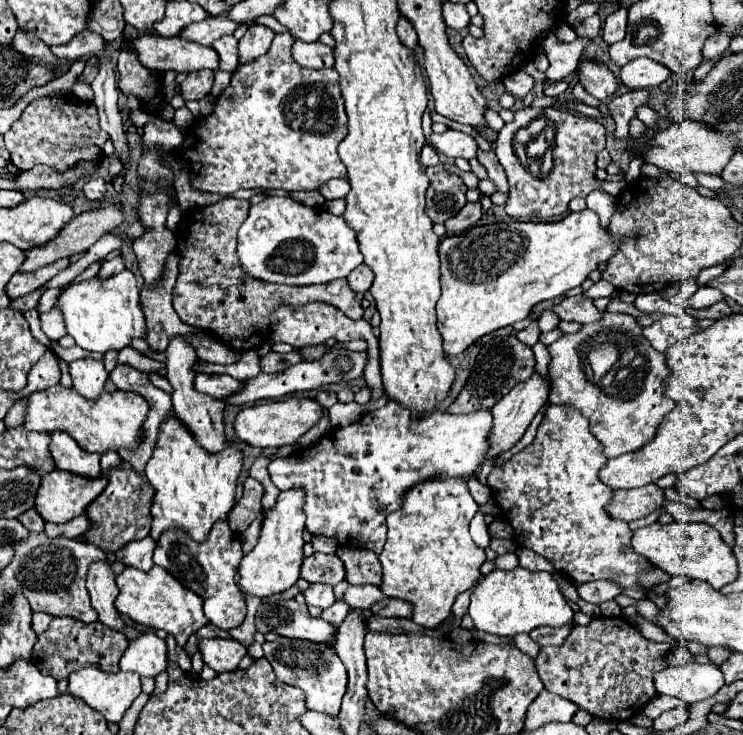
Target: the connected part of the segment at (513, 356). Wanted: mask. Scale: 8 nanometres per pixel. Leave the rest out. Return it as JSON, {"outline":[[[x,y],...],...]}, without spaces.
{"outline":[[[504,336],[504,338],[494,338],[486,342],[476,358],[476,366],[456,398],[456,402],[450,406],[450,412],[454,414],[468,414],[474,410],[490,410],[498,400],[502,400],[518,382],[528,380],[534,372],[534,352],[530,346],[522,344],[516,336]]]}

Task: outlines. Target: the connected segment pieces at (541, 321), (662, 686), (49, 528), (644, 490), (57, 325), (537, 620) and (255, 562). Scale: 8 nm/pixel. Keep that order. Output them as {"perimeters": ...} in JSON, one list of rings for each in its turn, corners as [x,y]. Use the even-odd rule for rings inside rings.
{"perimeters":[[[[544,310],[540,316],[538,316],[538,326],[540,326],[540,332],[548,332],[548,330],[554,330],[556,326],[560,324],[560,318],[558,314],[554,314],[554,310]]],[[[714,662],[686,666],[668,666],[654,676],[658,694],[670,694],[680,698],[684,704],[692,704],[714,696],[724,686],[724,674]]],[[[86,514],[78,516],[78,518],[72,518],[64,524],[54,524],[54,522],[46,522],[46,536],[50,538],[58,538],[58,536],[64,536],[64,538],[80,538],[86,530],[88,530],[88,518]]],[[[648,484],[634,490],[614,490],[614,500],[610,502],[608,512],[618,520],[632,522],[662,508],[664,500],[664,490],[658,484]]],[[[52,310],[48,314],[40,314],[40,326],[42,326],[42,332],[52,340],[58,340],[66,334],[62,316],[58,316],[58,312],[52,312]]],[[[522,566],[504,572],[492,570],[470,596],[468,614],[472,616],[474,628],[496,634],[496,636],[516,636],[528,634],[538,626],[560,628],[574,620],[574,610],[568,606],[566,598],[560,594],[556,580],[550,572],[530,572]]],[[[290,488],[278,494],[276,504],[262,512],[262,532],[254,550],[240,562],[240,586],[244,592],[258,598],[266,598],[276,592],[284,592],[300,578],[300,564],[304,558],[304,514],[306,492],[304,488]]]]}

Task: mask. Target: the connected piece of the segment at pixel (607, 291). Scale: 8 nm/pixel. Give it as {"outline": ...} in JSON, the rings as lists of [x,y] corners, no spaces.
{"outline":[[[600,280],[593,284],[593,286],[583,293],[583,296],[591,299],[598,297],[610,297],[615,291],[615,287],[605,280]]]}

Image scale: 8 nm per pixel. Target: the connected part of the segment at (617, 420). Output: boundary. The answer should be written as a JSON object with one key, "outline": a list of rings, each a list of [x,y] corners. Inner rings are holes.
{"outline":[[[606,312],[600,322],[584,324],[576,334],[564,334],[548,350],[552,356],[548,366],[552,378],[550,404],[578,408],[590,422],[592,434],[604,444],[606,458],[648,444],[662,418],[674,408],[674,402],[664,396],[664,378],[668,376],[664,354],[656,352],[642,336],[634,316]]]}

